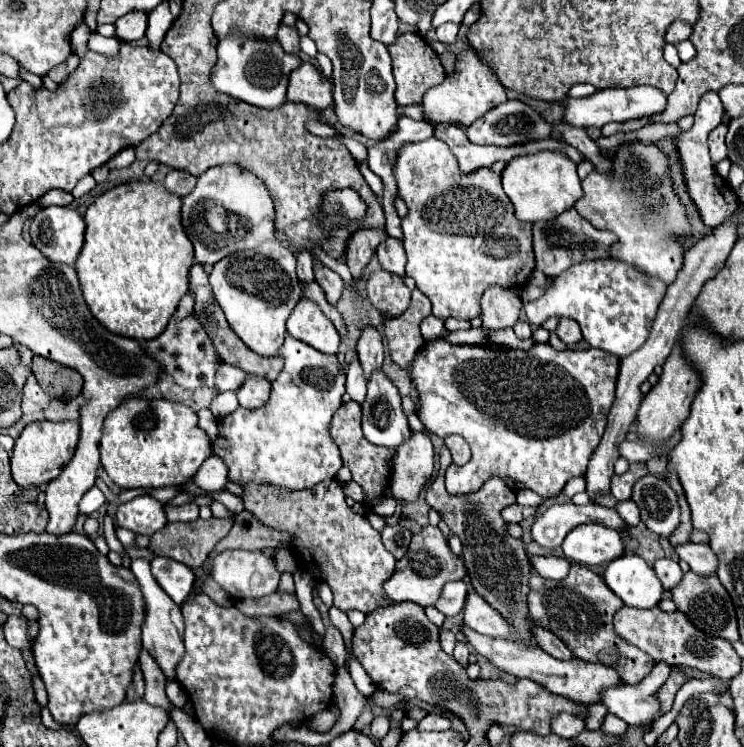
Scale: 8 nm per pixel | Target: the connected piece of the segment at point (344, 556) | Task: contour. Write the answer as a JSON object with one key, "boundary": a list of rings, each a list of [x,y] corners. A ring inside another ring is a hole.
{"boundary":[[[332,478],[306,490],[284,490],[274,484],[244,484],[244,510],[260,524],[288,532],[294,540],[298,566],[316,580],[326,580],[334,592],[334,606],[342,612],[360,610],[370,614],[376,608],[392,604],[382,584],[394,574],[396,558],[384,548],[380,532],[374,530],[366,516],[354,514],[342,494],[342,486]]]}

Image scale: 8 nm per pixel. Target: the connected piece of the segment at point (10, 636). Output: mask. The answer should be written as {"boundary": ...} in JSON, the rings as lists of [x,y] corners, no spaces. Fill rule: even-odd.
{"boundary":[[[8,616],[6,624],[4,624],[4,636],[6,636],[6,642],[10,646],[22,650],[28,670],[32,674],[36,674],[38,670],[36,670],[36,664],[34,664],[34,656],[30,652],[30,640],[26,636],[26,618],[24,616]]]}

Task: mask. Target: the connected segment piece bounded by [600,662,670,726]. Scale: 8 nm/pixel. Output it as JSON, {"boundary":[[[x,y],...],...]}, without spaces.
{"boundary":[[[656,662],[654,670],[636,686],[622,684],[616,688],[604,688],[600,702],[610,714],[622,718],[628,726],[642,726],[660,718],[660,704],[656,700],[658,688],[670,676],[670,664]]]}

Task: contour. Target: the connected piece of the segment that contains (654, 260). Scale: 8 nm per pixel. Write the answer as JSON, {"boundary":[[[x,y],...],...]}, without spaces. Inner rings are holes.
{"boundary":[[[638,142],[624,146],[612,162],[612,178],[592,170],[582,180],[584,196],[576,200],[574,208],[596,228],[610,230],[618,236],[620,244],[614,246],[612,258],[628,262],[644,274],[660,276],[666,284],[672,284],[684,262],[684,246],[690,242],[690,224],[684,206],[672,192],[668,160],[654,144]]]}

